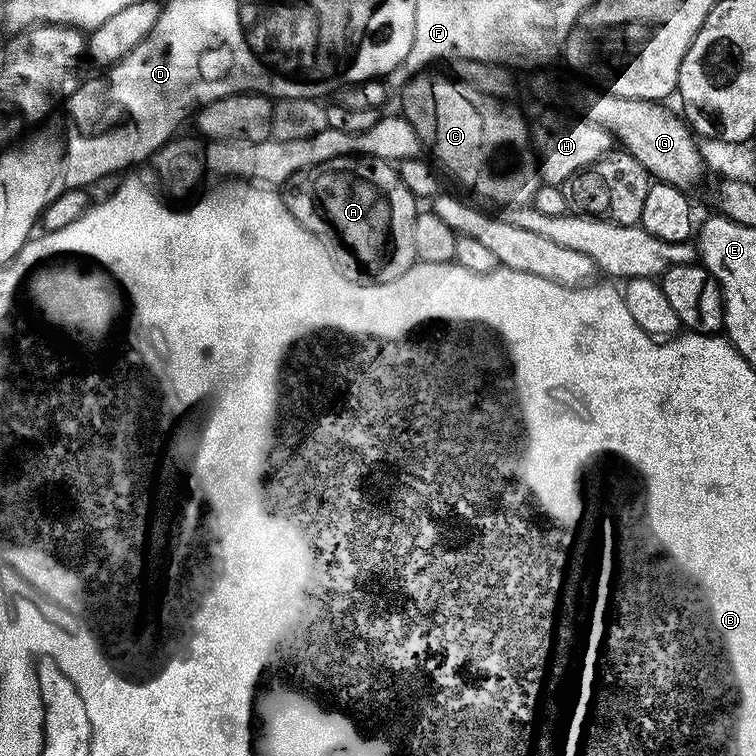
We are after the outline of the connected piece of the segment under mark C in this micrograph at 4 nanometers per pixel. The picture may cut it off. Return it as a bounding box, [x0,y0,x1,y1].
[399,74,542,210]

